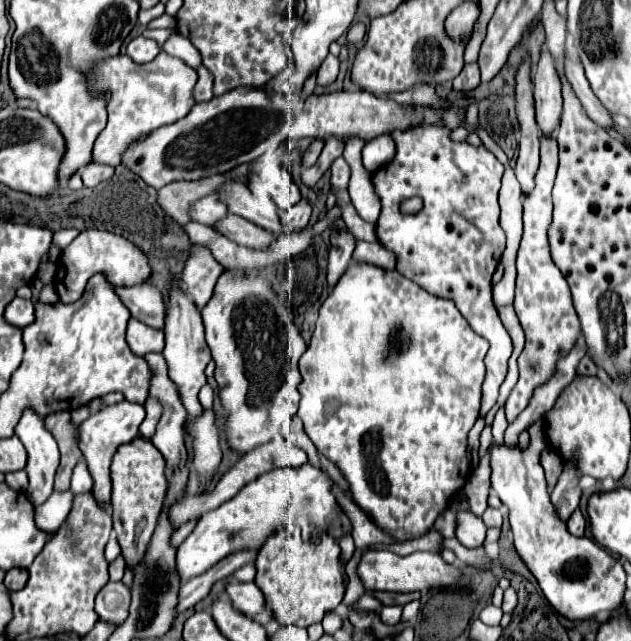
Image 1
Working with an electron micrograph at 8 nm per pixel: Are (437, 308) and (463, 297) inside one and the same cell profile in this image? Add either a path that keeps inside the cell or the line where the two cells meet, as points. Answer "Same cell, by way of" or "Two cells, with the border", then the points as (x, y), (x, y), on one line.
Two cells, with the border (410, 280), (423, 287), (425, 291), (452, 301), (477, 335)

